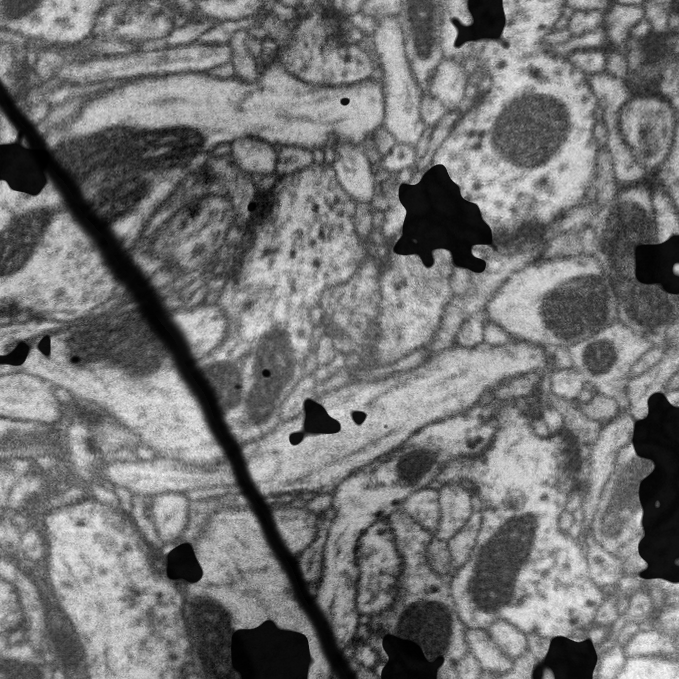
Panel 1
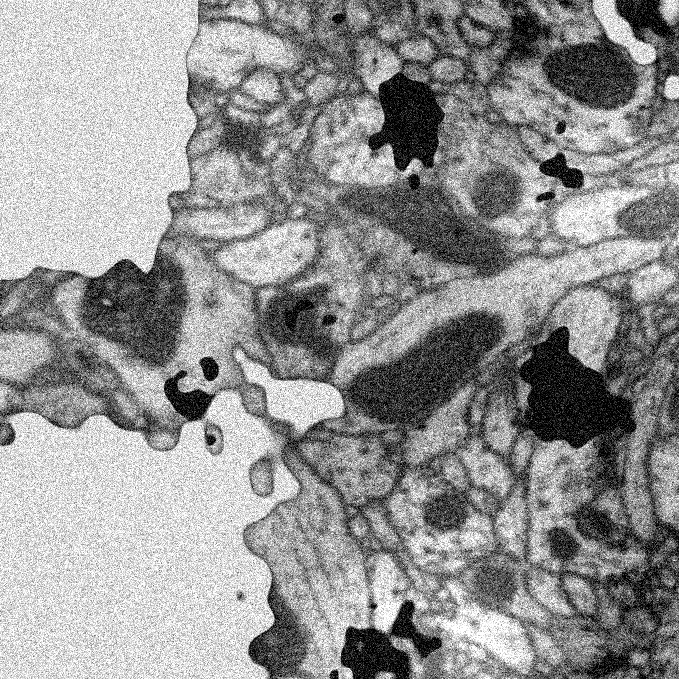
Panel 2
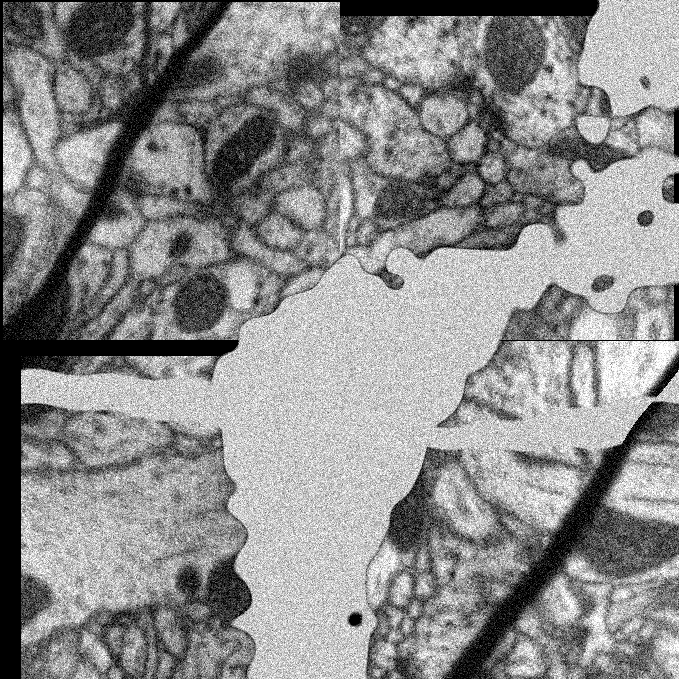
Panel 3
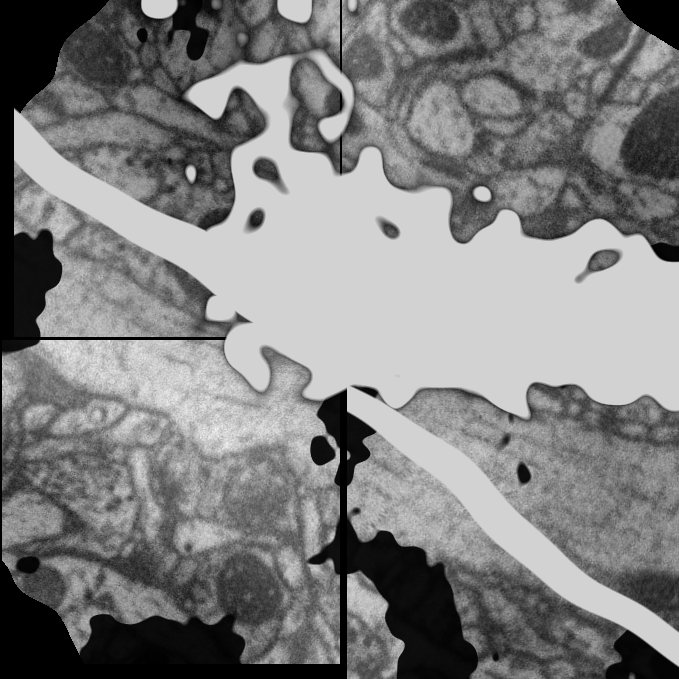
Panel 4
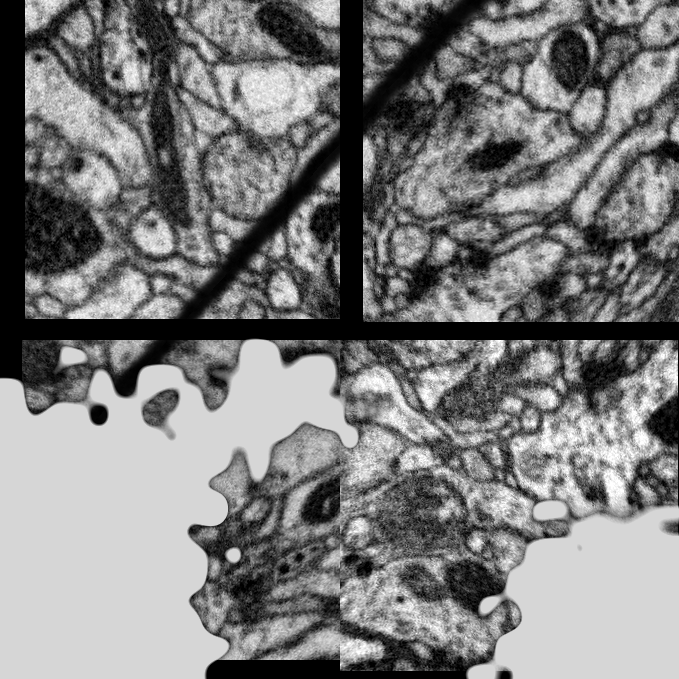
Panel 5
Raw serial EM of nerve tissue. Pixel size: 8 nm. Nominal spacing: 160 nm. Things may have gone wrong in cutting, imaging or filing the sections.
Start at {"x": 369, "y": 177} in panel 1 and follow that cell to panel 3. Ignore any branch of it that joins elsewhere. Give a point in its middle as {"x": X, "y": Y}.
{"x": 445, "y": 226}

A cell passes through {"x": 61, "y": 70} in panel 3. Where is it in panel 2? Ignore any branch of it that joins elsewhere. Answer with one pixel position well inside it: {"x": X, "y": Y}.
{"x": 651, "y": 283}

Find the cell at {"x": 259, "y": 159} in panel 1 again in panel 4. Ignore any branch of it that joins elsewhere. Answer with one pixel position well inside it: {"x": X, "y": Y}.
{"x": 129, "y": 176}

